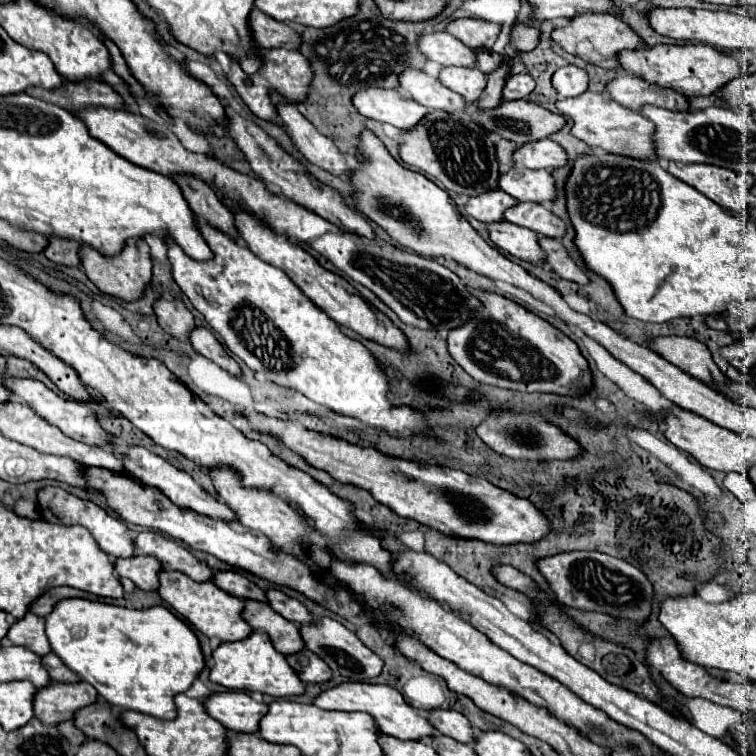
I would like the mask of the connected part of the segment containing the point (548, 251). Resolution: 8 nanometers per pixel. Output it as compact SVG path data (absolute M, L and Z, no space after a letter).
M539 237L539 245L541 249L545 251L545 259L547 259L547 265L563 279L569 279L569 281L575 281L575 283L587 283L587 275L581 267L577 267L577 263L567 255L565 247L557 241L557 239L551 239L551 237Z

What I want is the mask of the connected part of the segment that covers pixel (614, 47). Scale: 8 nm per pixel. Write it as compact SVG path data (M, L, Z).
M577 13L575 17L569 19L569 23L565 27L557 27L551 33L551 39L555 43L561 45L563 51L581 57L587 63L593 63L597 67L605 67L605 69L617 69L617 59L615 55L623 49L637 49L643 45L643 41L637 37L637 33L623 23L621 19L617 19L611 13Z

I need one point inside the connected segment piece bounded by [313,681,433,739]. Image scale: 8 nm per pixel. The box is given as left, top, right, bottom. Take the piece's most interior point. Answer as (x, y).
(386, 705)

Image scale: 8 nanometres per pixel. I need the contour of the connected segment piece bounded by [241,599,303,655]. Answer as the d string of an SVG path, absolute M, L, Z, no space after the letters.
M245 599L241 617L251 625L251 629L265 631L271 637L271 643L279 653L289 655L289 653L303 649L297 623L289 623L279 613L275 613L267 603Z

